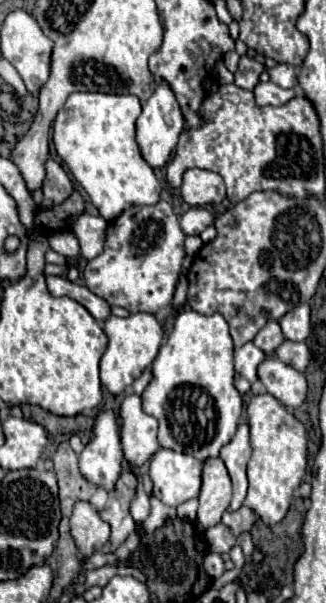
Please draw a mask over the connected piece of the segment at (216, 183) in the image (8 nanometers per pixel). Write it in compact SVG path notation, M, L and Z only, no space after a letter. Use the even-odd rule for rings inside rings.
M188 168L182 178L180 194L190 206L218 204L226 198L222 176L202 168Z

